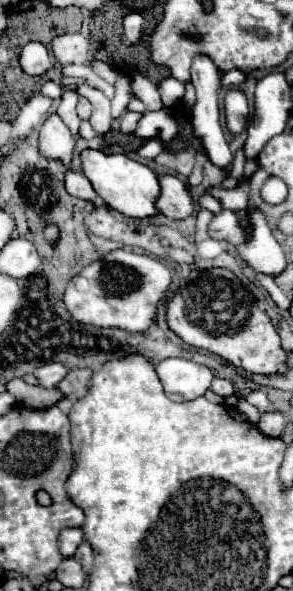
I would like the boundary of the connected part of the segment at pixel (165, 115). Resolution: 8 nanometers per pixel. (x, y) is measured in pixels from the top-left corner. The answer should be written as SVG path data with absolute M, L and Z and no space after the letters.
M160 110L160 112L146 112L138 122L134 134L144 140L154 138L160 142L168 142L176 136L176 132L178 132L178 124L172 118L172 114L168 110Z

